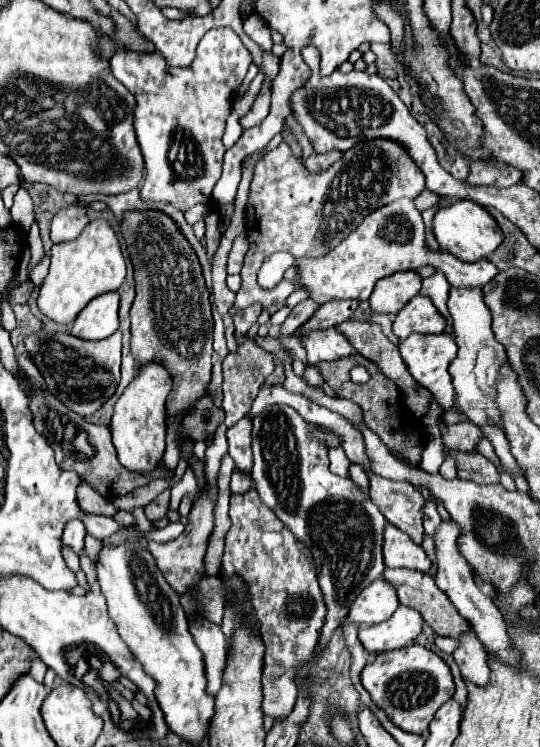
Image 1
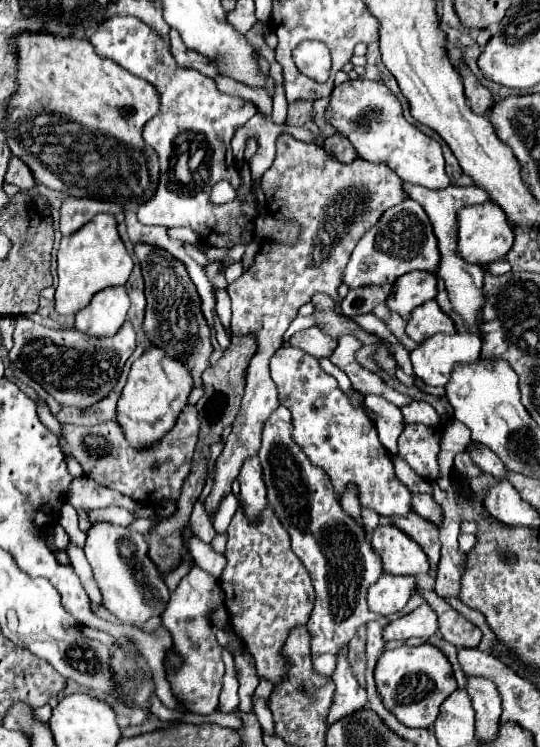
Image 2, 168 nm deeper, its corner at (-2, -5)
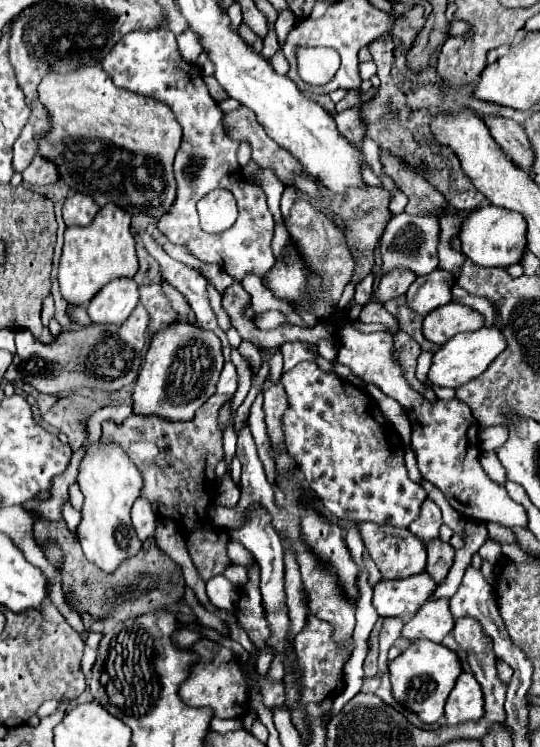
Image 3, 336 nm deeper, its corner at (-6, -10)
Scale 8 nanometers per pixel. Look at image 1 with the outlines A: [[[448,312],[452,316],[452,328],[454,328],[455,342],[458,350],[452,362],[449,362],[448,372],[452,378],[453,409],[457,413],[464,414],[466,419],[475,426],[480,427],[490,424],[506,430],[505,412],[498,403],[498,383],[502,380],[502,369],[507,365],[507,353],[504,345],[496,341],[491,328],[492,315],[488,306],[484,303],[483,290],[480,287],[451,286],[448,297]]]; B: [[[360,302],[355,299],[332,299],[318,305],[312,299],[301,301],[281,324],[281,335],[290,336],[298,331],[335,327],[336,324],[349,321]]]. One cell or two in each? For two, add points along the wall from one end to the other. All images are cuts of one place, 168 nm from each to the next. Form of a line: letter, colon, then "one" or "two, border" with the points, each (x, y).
A: one
B: two, border (320, 305), (310, 318), (298, 330)

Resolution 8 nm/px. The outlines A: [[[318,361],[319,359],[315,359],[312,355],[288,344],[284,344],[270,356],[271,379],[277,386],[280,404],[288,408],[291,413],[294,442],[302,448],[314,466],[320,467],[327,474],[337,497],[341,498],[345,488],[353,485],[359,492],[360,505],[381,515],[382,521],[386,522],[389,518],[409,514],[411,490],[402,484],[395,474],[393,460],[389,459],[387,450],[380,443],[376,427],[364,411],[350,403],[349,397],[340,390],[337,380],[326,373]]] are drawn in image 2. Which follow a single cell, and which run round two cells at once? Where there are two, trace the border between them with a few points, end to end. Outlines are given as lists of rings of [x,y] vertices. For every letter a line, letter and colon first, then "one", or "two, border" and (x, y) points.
A: one

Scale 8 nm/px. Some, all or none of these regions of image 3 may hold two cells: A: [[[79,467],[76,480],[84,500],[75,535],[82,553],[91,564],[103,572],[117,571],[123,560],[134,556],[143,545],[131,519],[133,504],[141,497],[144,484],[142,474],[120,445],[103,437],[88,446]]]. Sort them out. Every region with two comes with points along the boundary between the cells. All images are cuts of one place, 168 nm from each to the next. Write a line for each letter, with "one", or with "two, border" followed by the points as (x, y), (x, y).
A: one

